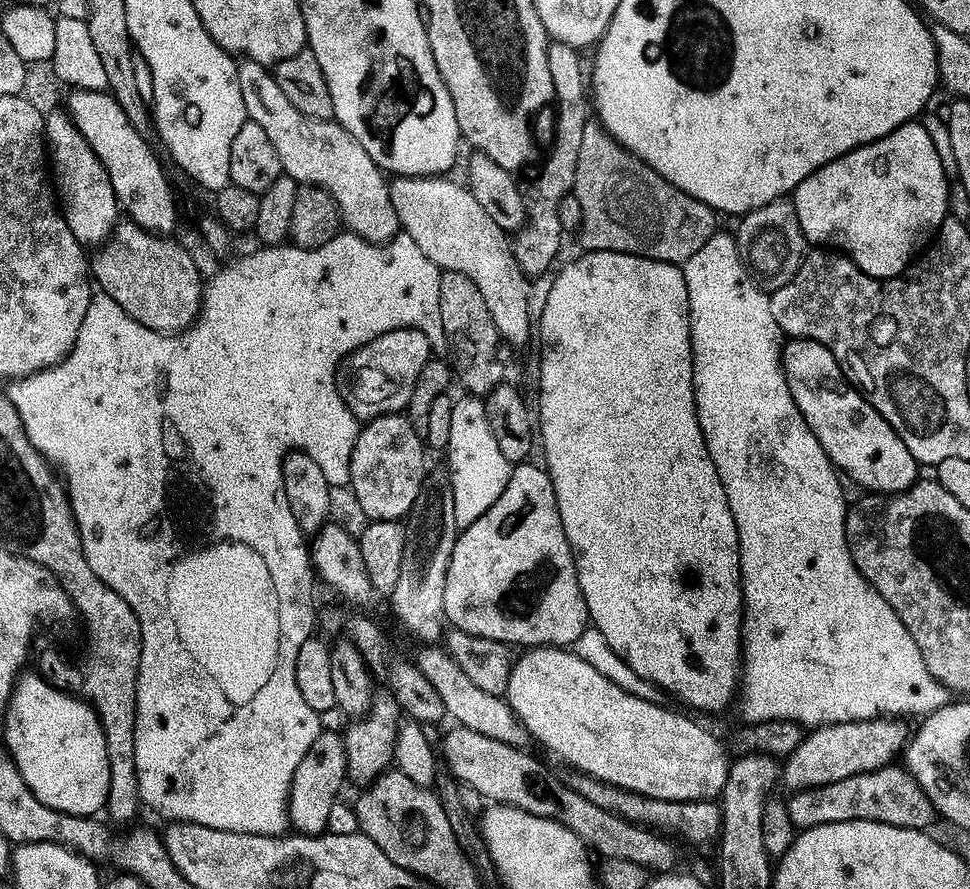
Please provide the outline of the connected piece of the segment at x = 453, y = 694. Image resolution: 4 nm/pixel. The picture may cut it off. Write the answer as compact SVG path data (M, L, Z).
M424 646L420 653L414 657L414 663L420 669L426 682L438 690L438 698L442 698L442 706L449 717L453 716L455 723L462 728L478 730L478 734L486 734L486 738L494 738L498 742L506 742L511 748L527 749L530 737L526 726L512 713L504 696L486 694L486 690L474 686L466 670L454 662L454 658L443 647Z

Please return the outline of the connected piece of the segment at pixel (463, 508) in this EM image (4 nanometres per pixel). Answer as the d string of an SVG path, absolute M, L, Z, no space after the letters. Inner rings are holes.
M465 395L452 408L448 416L448 465L446 470L452 479L454 490L454 518L457 529L463 530L470 526L506 490L506 482L510 478L513 465L502 458L502 450L498 450L498 442L491 433L490 423L487 421L484 400L473 395Z

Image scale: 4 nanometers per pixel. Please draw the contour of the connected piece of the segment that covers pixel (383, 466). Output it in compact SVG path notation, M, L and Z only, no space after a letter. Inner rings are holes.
M404 414L379 416L361 427L350 464L350 489L369 521L403 521L412 511L426 475L424 444L420 436Z

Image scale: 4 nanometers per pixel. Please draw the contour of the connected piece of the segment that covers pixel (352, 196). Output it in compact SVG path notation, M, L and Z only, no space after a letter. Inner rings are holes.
M244 58L239 61L236 73L238 74L238 86L242 90L247 119L258 122L258 126L266 130L266 135L270 137L274 150L278 150L281 169L287 175L293 176L297 185L315 186L329 192L334 198L336 207L340 209L343 227L356 236L366 238L371 244L383 245L401 231L396 207L394 202L390 202L389 181L385 173L372 161L370 154L362 150L362 146L346 129L337 124L335 119L319 120L302 114L302 110L297 110L290 103L290 98L282 94L275 75L265 65Z

